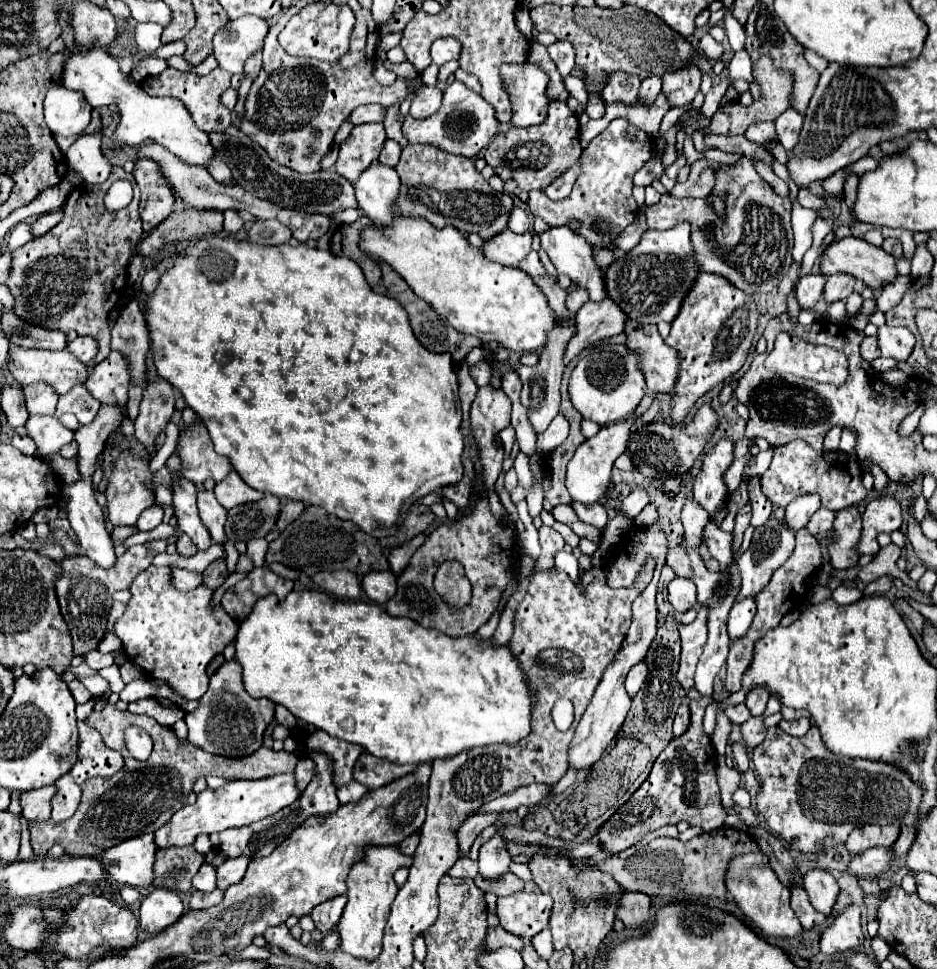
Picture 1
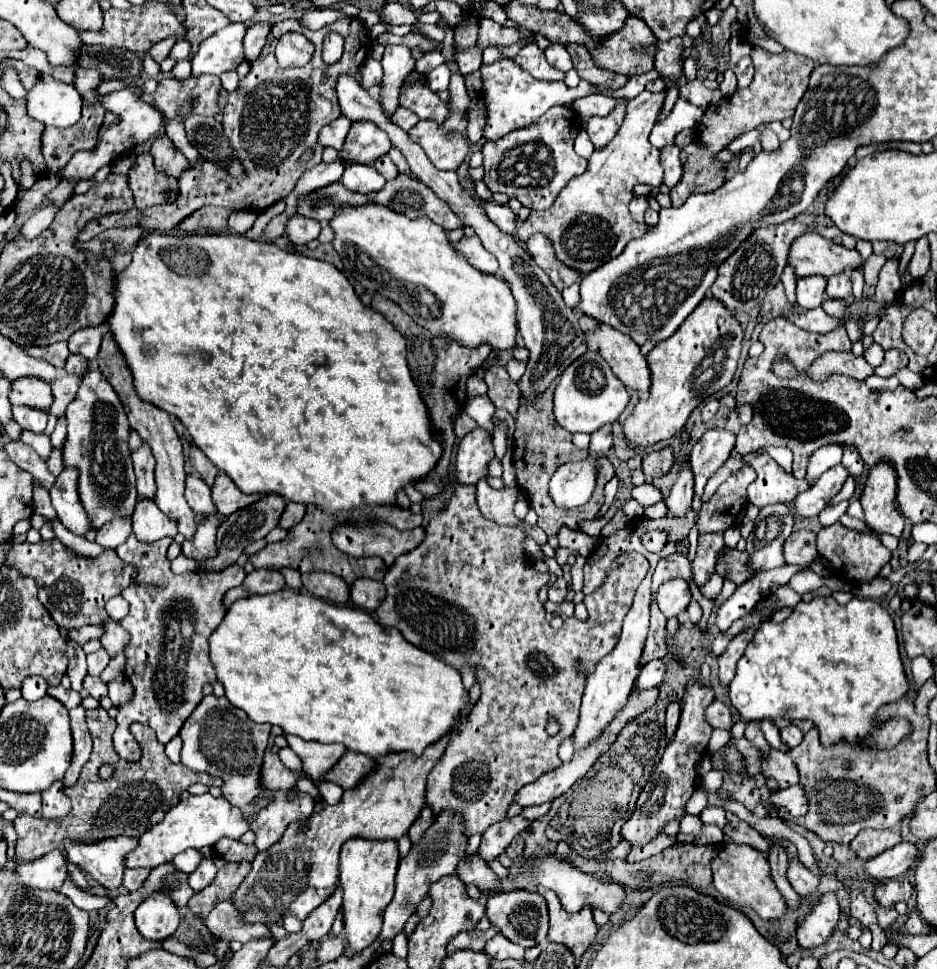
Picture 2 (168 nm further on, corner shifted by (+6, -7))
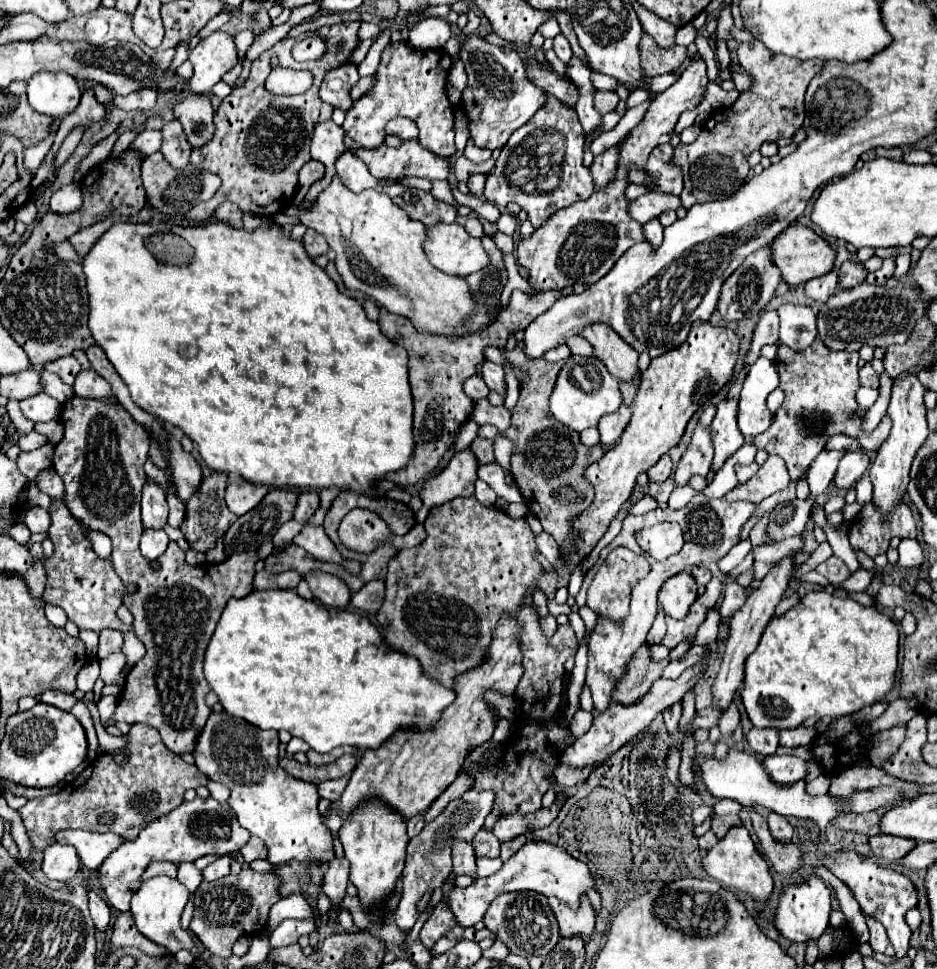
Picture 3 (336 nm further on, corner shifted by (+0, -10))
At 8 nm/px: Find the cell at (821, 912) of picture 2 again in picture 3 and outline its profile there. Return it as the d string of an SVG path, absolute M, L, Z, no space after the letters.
M810 877L796 885L786 885L780 893L780 901L774 913L774 927L782 937L790 941L818 939L828 927L828 913L832 909L830 901L832 901L832 891L818 877Z

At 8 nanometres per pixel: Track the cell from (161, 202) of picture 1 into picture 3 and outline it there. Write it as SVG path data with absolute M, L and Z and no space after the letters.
M152 153L142 161L142 183L148 193L148 203L170 215L170 217L182 217L186 215L192 207L196 207L200 201L208 201L216 189L220 187L220 179L212 175L210 171L200 171L192 165L186 165L182 169L174 169L162 153Z

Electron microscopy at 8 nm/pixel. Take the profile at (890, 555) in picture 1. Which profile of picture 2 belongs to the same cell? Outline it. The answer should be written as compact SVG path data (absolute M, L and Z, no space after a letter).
M840 522L828 526L828 528L822 528L818 532L818 552L822 558L826 558L830 562L830 570L850 582L850 584L860 584L860 582L868 582L868 580L874 580L880 576L880 570L882 566L886 566L892 558L892 554L888 552L888 548L880 542L878 536L874 534L860 534L860 532L854 532L846 526L842 526Z

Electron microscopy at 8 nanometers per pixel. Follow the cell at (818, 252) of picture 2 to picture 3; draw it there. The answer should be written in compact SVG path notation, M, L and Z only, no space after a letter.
M800 223L788 225L788 229L784 229L784 233L780 233L770 243L770 251L772 251L772 263L776 263L776 267L780 269L782 281L788 283L788 287L796 287L800 283L806 283L814 277L820 277L832 271L832 263L834 263L832 247L822 237L818 237L812 229Z

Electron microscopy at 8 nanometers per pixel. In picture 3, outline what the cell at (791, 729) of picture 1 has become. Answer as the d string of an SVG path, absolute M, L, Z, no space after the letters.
M796 727L788 731L780 731L780 745L782 747L800 747L800 745L810 745L812 739L816 739L818 729L814 727Z

